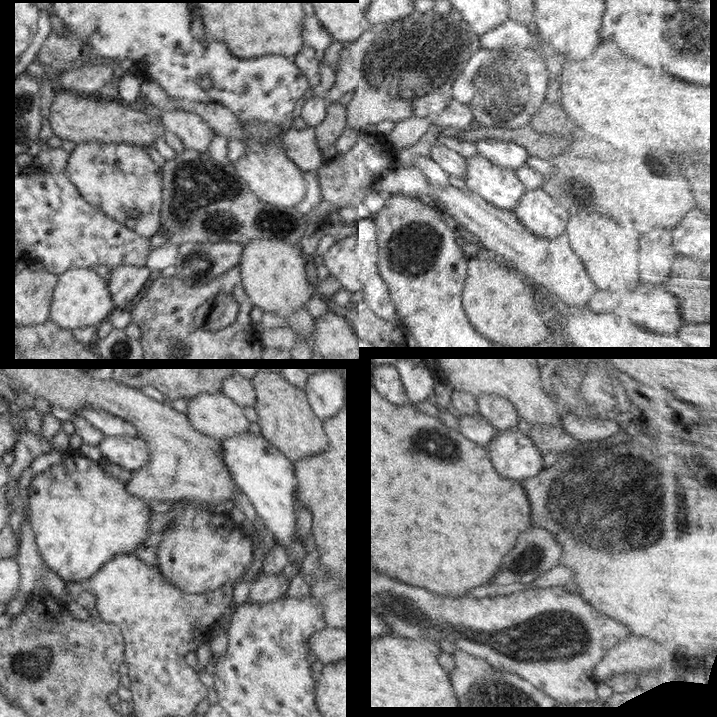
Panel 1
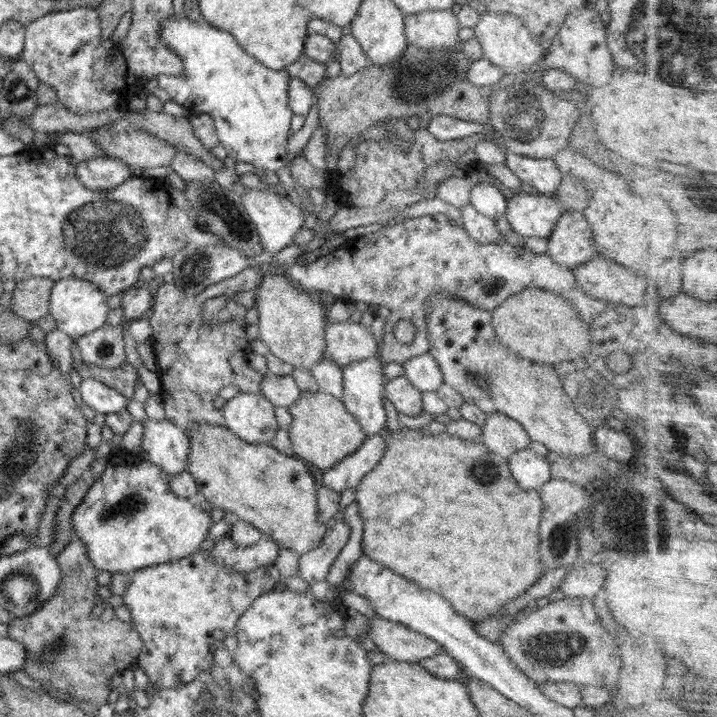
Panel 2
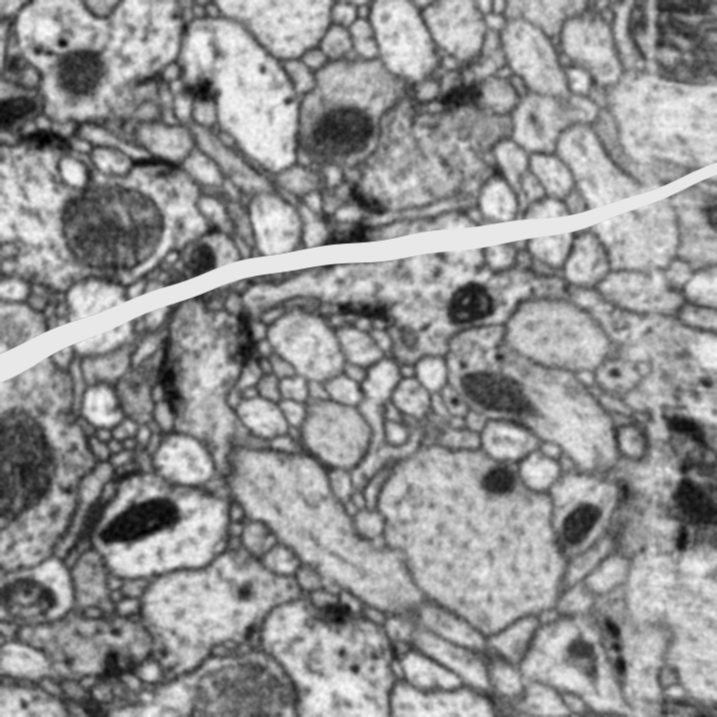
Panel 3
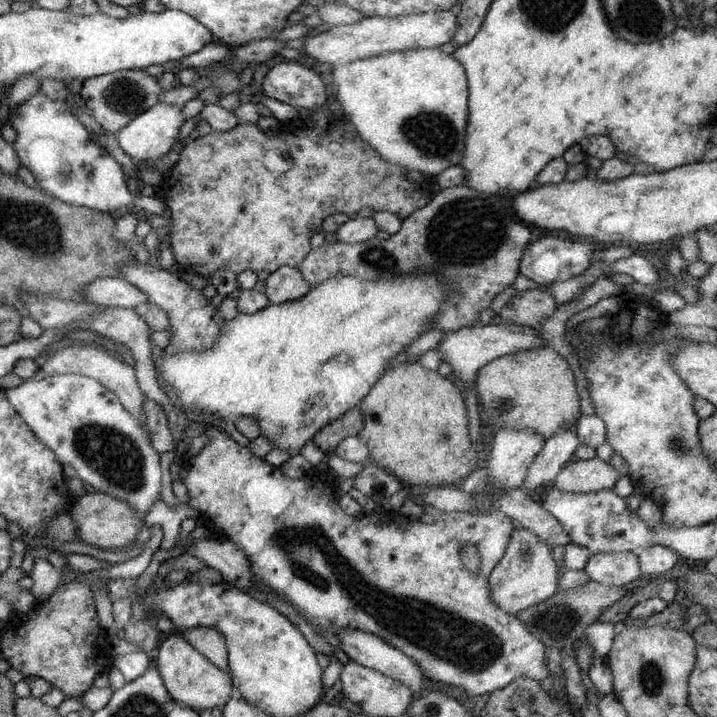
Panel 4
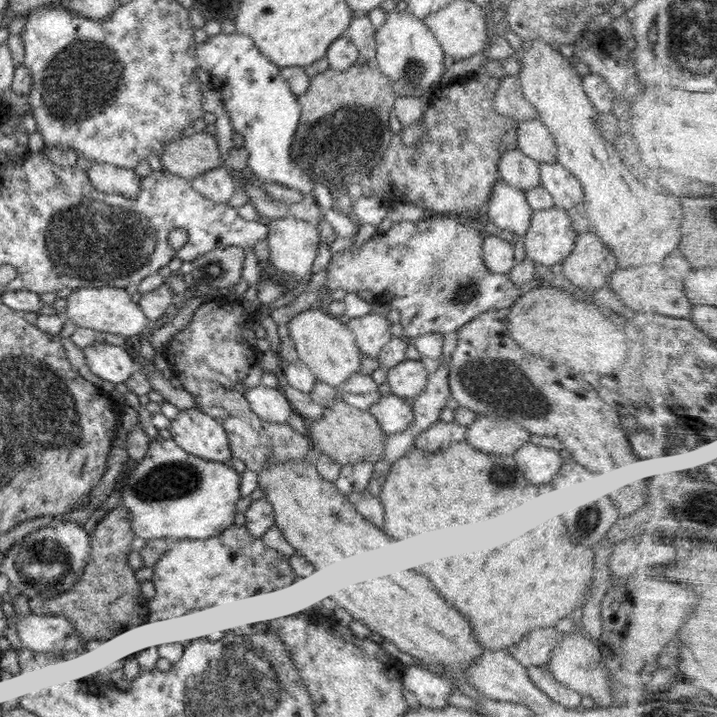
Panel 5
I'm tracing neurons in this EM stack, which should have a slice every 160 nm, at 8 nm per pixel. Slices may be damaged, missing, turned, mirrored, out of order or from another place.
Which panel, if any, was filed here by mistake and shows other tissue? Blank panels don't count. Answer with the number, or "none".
4

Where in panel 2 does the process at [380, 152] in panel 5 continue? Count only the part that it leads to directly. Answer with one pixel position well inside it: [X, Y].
[435, 82]

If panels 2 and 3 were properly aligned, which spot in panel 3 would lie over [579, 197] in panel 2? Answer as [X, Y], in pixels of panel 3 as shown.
[580, 196]

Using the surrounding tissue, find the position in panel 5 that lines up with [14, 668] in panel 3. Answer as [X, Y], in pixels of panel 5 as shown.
[14, 640]

